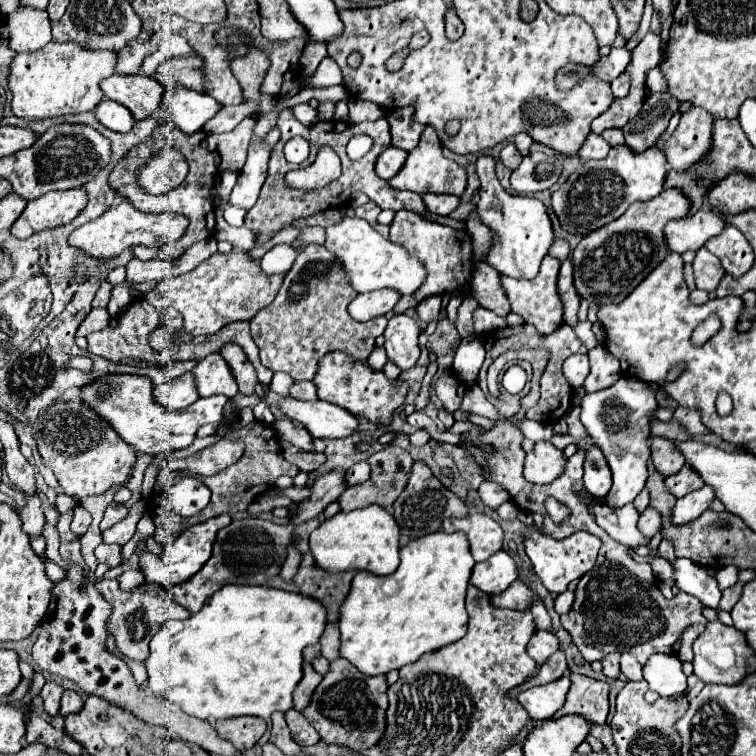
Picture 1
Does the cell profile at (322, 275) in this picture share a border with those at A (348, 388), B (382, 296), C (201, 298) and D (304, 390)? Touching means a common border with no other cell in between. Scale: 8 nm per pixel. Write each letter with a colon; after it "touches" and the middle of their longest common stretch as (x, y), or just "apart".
A: touches (335, 351)
B: touches (354, 319)
C: touches (273, 301)
D: touches (302, 380)

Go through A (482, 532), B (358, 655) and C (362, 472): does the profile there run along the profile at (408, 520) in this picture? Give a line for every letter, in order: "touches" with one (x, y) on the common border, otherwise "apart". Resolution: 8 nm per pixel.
A: touches (452, 517)
B: touches (422, 536)
C: apart

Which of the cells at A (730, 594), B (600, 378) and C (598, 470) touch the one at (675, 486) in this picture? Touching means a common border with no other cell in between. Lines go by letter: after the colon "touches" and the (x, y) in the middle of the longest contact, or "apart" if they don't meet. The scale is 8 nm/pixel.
A: apart
B: apart
C: apart

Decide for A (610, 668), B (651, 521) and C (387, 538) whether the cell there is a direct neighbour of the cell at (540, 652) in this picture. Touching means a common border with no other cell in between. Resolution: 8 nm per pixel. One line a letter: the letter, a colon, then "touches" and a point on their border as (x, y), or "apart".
A: apart
B: apart
C: apart

